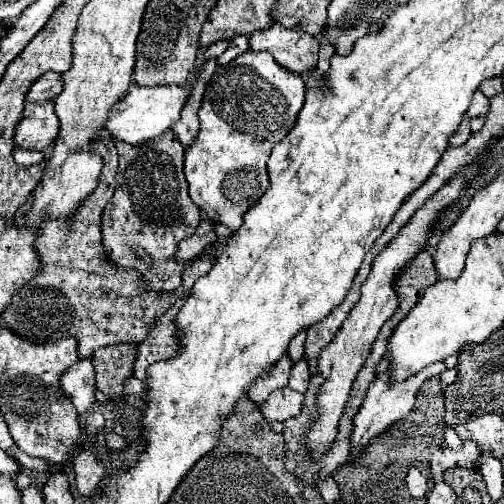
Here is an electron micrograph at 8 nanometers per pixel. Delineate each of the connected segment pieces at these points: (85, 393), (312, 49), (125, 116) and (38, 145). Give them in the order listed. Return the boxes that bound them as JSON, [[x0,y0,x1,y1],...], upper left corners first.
[[61,358,95,416],[249,22,319,74],[105,74,197,144],[13,102,59,152]]

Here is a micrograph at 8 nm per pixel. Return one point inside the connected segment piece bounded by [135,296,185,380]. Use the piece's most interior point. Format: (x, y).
(163, 342)

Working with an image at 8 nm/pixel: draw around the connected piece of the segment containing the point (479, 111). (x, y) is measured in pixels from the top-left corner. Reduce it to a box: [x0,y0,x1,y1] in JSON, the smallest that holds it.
[467,90,489,118]

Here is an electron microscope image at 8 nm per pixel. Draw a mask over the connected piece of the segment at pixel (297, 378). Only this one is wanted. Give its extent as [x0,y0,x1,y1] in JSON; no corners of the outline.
[289,360,309,392]

